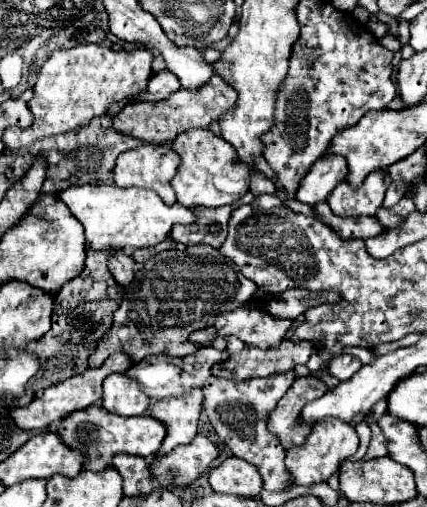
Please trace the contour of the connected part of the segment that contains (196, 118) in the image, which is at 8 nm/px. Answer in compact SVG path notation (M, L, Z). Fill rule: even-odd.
M216 74L212 80L200 88L200 90L176 90L172 96L160 100L160 102L134 102L126 104L114 118L112 124L116 132L122 132L124 136L138 138L148 144L172 144L172 140L190 128L208 128L210 122L218 120L224 112L236 104L236 92L224 84L224 80Z

